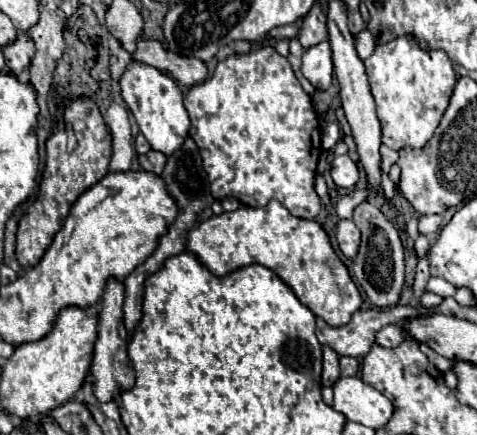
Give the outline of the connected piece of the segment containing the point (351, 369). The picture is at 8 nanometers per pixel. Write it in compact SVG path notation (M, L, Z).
M342 356L340 358L340 374L342 376L356 376L358 368L360 368L360 364L358 364L356 358L352 358L352 356Z

